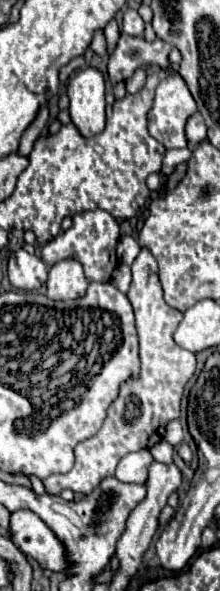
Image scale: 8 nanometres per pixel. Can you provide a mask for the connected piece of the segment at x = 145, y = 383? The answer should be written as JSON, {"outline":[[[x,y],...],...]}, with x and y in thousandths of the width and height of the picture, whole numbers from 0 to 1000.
{"outline":[[[645,420],[600,443],[600,481],[582,491],[582,508],[618,531],[618,558],[636,572],[636,633],[591,640],[591,646],[555,646],[536,673],[500,684],[455,731],[345,755],[336,792],[309,802],[236,802],[191,812],[209,836],[264,836],[282,829],[409,836],[473,809],[518,805],[527,785],[555,772],[645,758],[691,758],[736,745],[755,717],[818,704],[827,660],[891,626],[891,602],[818,589],[782,572],[800,552],[818,548],[827,528],[745,511],[709,460],[718,447],[700,433],[673,420]]]}

